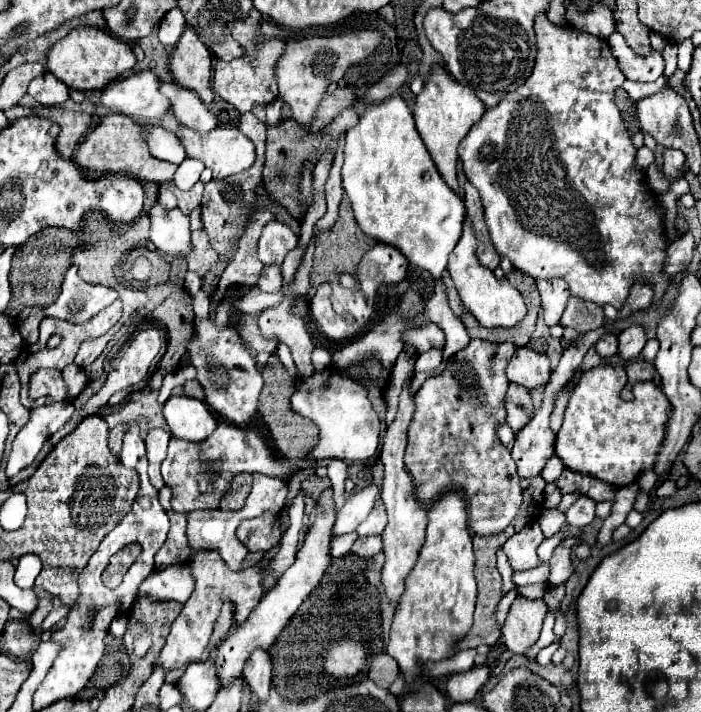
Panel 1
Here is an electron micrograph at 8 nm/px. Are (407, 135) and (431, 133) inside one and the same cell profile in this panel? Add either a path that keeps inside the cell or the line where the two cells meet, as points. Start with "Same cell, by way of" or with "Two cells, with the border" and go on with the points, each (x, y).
Two cells, with the border (411, 110), (417, 130), (441, 178), (443, 178), (453, 192), (456, 192), (456, 195), (460, 195)

